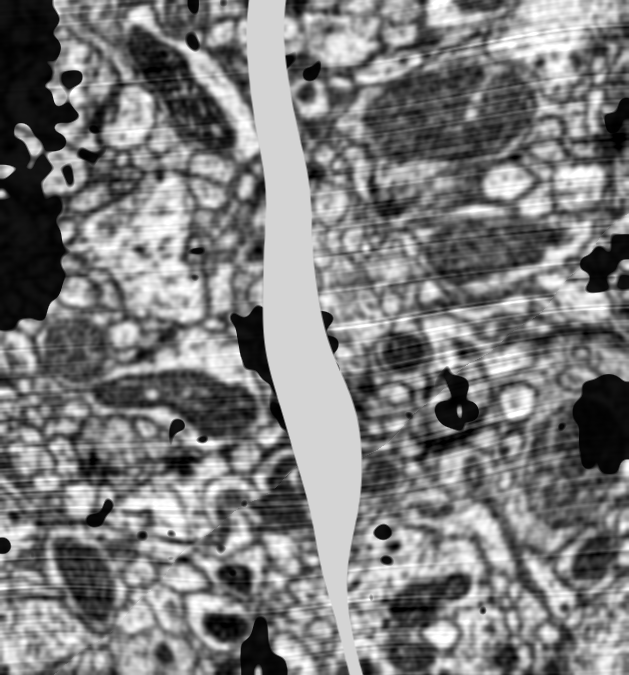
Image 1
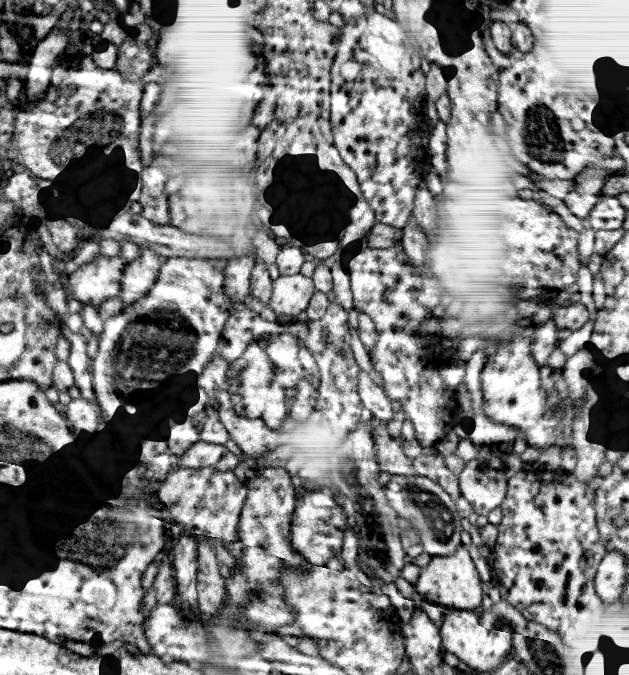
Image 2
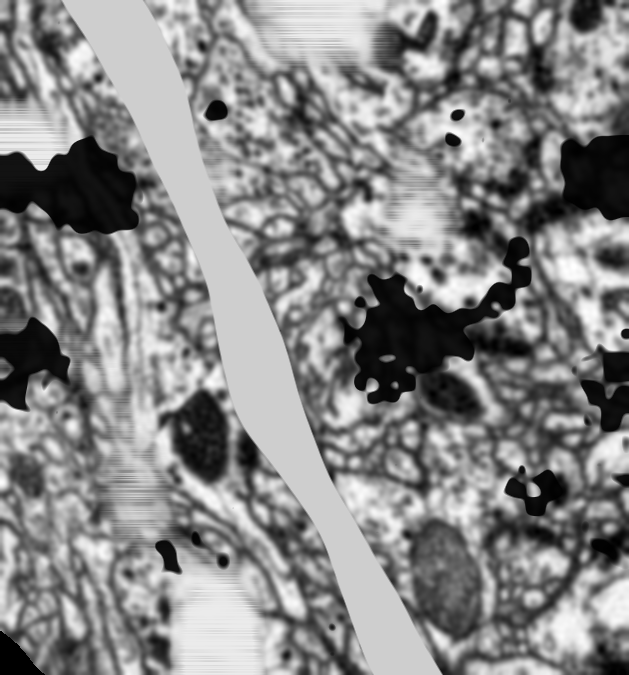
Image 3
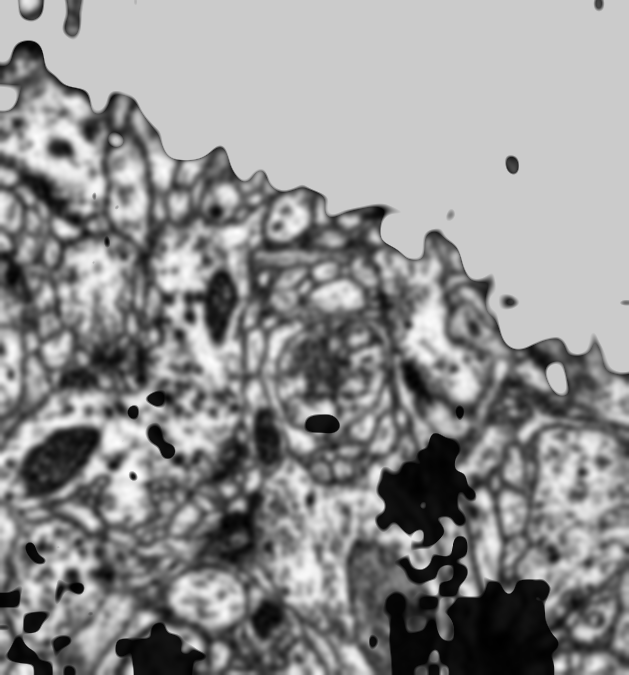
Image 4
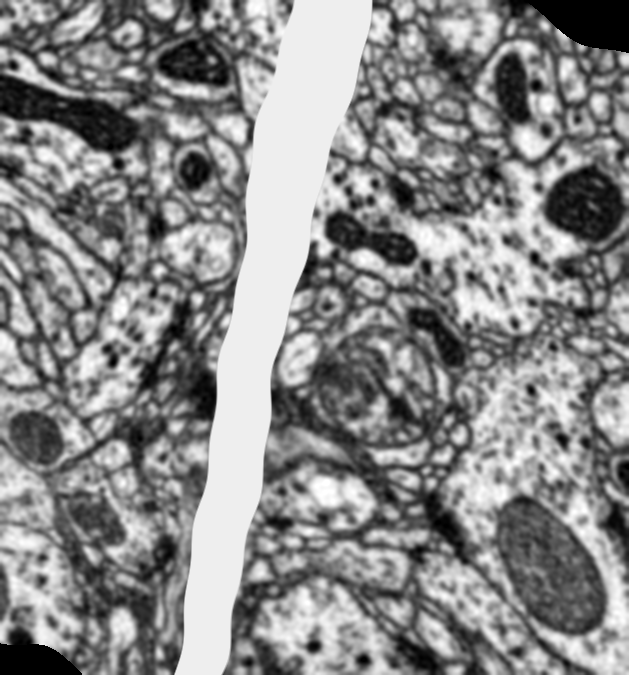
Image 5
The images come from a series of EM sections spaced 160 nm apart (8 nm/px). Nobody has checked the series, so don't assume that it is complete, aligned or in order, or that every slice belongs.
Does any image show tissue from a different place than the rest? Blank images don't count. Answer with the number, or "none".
1

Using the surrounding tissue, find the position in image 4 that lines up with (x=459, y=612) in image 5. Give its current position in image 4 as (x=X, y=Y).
(x=478, y=544)

